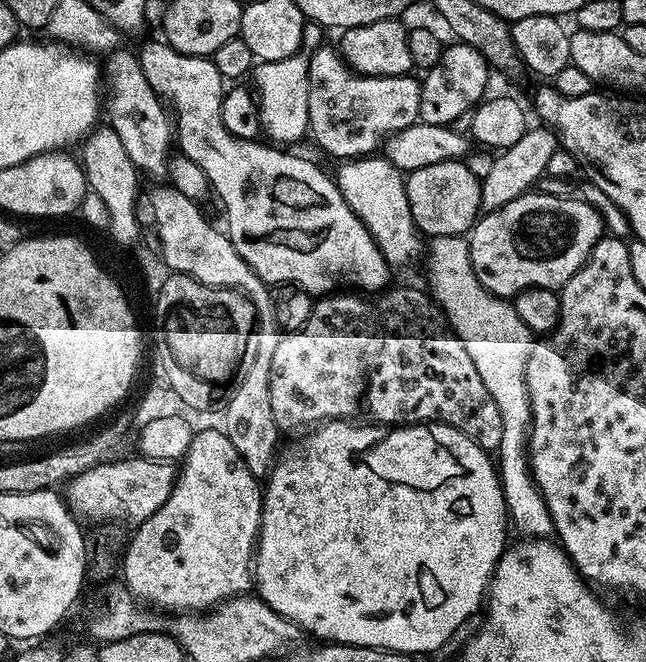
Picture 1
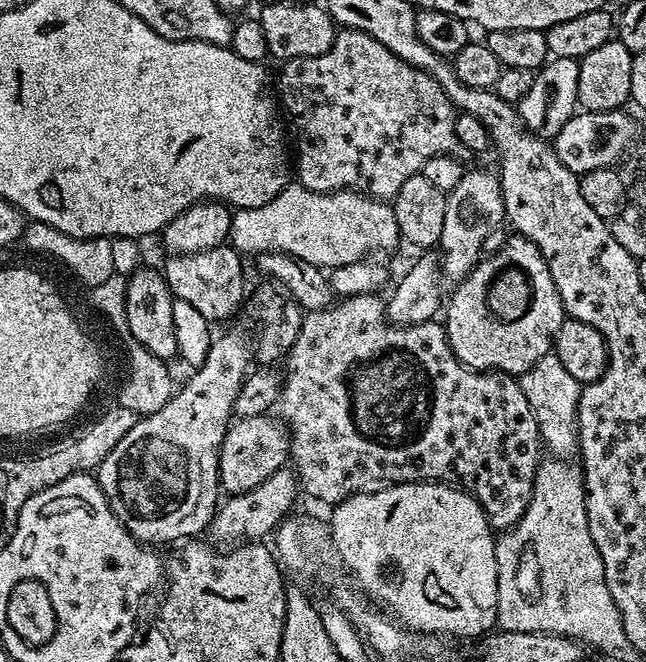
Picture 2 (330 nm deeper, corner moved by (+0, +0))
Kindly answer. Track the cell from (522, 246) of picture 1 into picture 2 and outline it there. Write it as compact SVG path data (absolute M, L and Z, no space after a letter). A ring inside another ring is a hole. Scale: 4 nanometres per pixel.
M519 234L509 235L500 250L479 260L471 274L451 291L452 297L446 300L446 331L454 354L466 367L477 372L506 372L519 377L520 373L530 370L538 358L553 351L558 326L562 326L566 313L554 278L546 266L546 258L542 258L532 240Z

